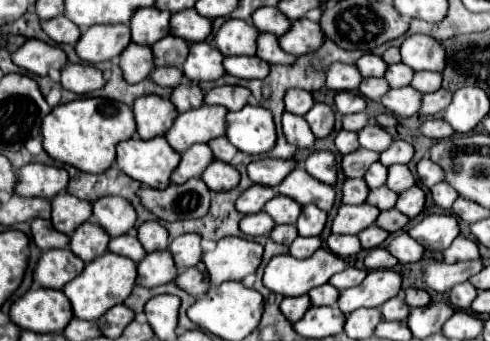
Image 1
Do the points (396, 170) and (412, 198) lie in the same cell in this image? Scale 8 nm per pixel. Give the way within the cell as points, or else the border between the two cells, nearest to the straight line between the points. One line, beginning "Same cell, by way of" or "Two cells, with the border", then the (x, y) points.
Two cells, with the border (398, 194), (402, 193), (403, 191), (406, 191), (407, 189), (410, 189), (411, 187), (413, 187), (413, 185), (416, 185), (417, 183)

